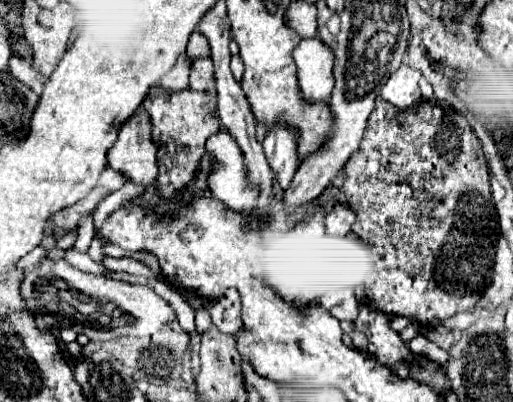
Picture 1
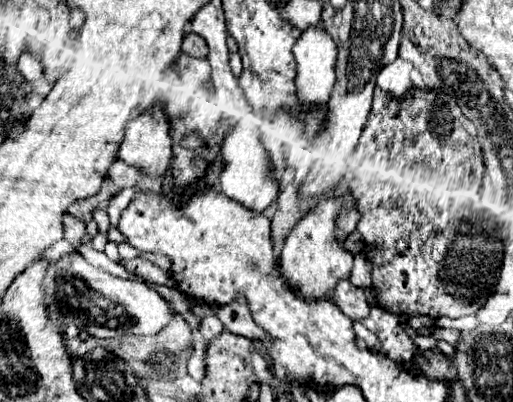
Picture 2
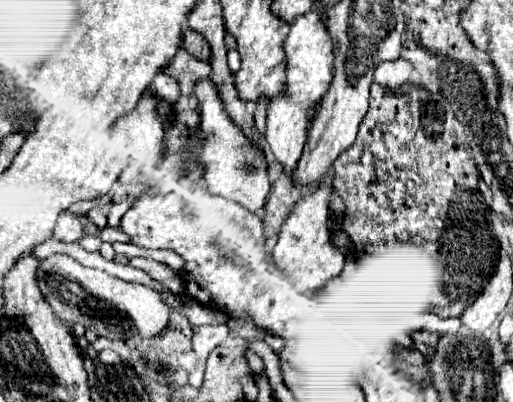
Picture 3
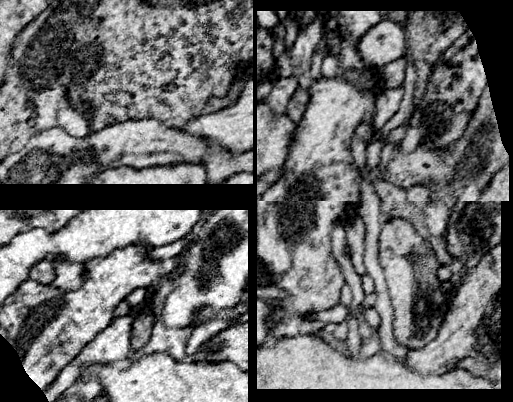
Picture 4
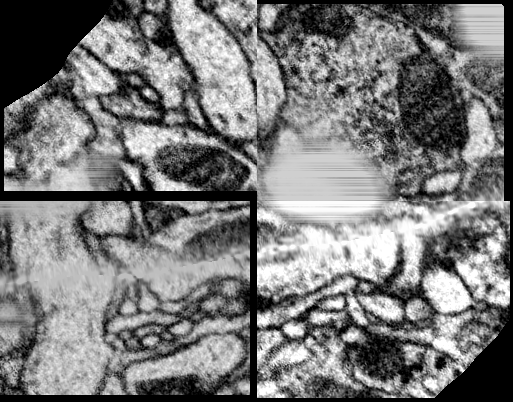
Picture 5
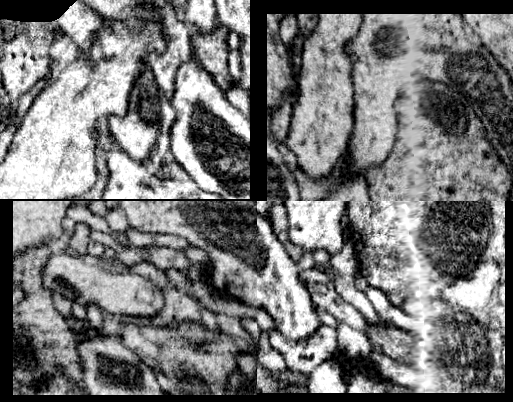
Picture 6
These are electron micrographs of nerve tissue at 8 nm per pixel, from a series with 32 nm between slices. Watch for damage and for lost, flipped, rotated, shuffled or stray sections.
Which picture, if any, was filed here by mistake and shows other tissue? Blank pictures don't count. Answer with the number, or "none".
none

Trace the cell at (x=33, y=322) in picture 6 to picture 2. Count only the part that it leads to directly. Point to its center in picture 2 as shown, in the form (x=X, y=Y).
(x=23, y=359)

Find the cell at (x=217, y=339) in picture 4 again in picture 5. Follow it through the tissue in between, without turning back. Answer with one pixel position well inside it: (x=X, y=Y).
(x=110, y=214)

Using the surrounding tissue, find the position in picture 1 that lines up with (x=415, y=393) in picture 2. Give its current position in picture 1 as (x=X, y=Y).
(x=401, y=394)

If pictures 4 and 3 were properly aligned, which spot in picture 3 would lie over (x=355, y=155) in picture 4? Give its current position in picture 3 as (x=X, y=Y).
(x=266, y=326)

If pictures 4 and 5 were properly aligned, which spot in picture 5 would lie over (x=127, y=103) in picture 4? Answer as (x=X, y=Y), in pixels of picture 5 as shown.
(x=298, y=68)

